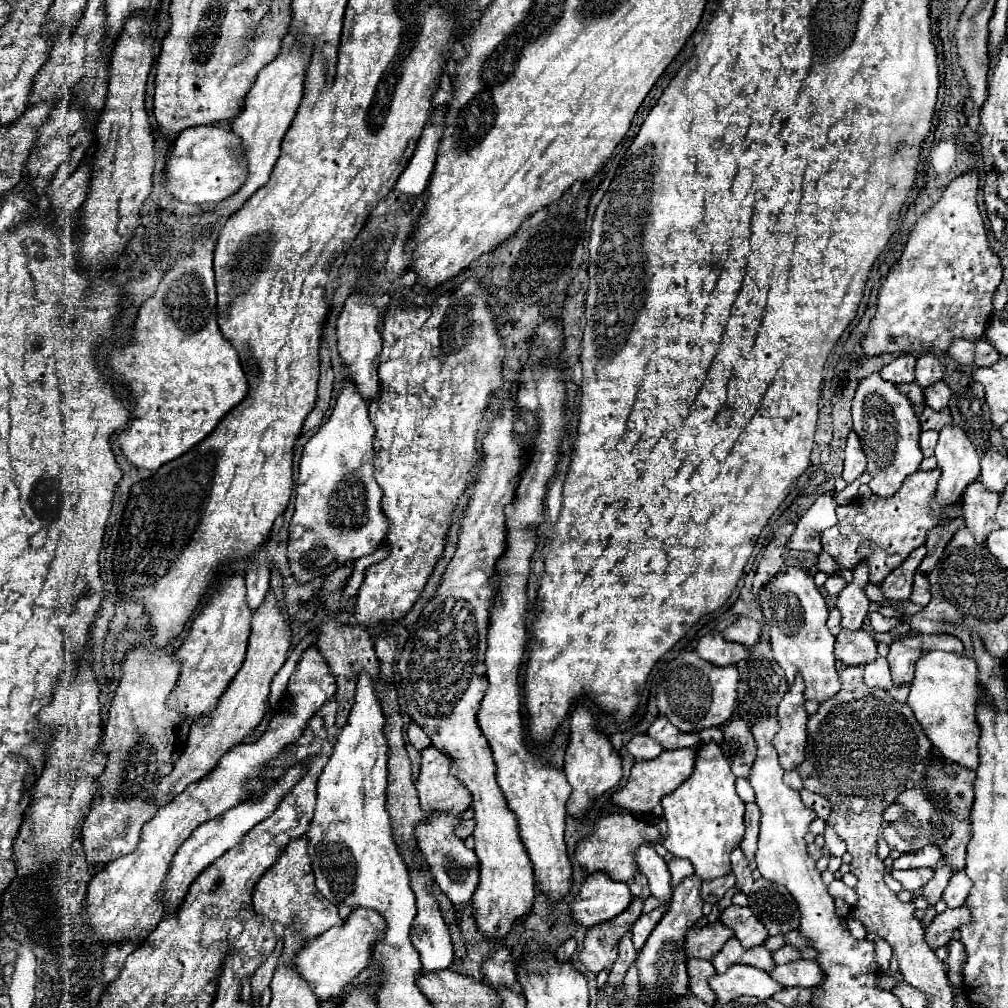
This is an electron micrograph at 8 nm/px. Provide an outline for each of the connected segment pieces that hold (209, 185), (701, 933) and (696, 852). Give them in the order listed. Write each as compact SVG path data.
M193 126L183 130L167 154L167 192L181 202L199 206L213 206L229 198L247 180L247 166L243 166L243 158L239 158L239 154L243 154L243 146L239 146L239 138L235 138L227 128Z
M713 922L707 926L693 926L687 930L687 940L685 940L685 954L689 958L705 958L711 960L723 944L733 936L729 928L725 928L721 922Z
M699 744L695 754L693 774L663 800L665 820L669 826L663 846L679 858L691 860L695 874L701 880L719 878L731 872L729 854L743 838L743 812L745 804L735 792L735 776L731 772L731 762L723 756L719 744Z

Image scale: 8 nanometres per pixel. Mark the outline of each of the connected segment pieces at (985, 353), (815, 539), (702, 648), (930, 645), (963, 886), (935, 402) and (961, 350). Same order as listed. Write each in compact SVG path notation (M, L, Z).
M979 340L977 342L977 348L975 348L975 364L977 366L993 366L997 360L999 360L999 352L995 350L995 346L987 344L985 340Z
M829 490L823 496L819 496L815 500L815 504L799 518L797 528L793 532L793 536L789 538L787 546L791 550L811 550L815 554L821 552L821 532L835 526L837 524L837 500L835 500L835 492Z
M709 632L703 638L699 638L695 652L715 664L715 666L729 666L739 664L747 656L747 648L737 642L727 642L721 638L721 632Z
M915 634L915 636L901 636L891 644L887 654L887 662L891 666L893 684L911 682L915 662L927 650L947 650L947 652L961 652L963 644L957 636L951 634Z
M959 868L959 870L955 870L955 874L949 880L949 886L943 892L943 900L947 902L949 908L959 908L965 904L969 890L971 890L971 880L967 878L965 870Z
M939 380L939 382L931 384L931 386L927 386L927 390L923 390L923 394L925 394L925 404L927 406L931 406L933 410L941 410L941 408L947 406L951 390L943 380Z
M955 340L955 342L949 346L947 354L949 354L951 358L955 358L957 364L961 364L961 366L969 366L969 364L973 364L971 352L973 352L975 342L977 342L977 340Z

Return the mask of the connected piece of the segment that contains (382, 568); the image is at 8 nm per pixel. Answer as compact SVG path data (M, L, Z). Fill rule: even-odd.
M467 278L465 282L459 284L459 288L455 292L439 296L431 306L391 304L387 308L385 318L383 318L383 332L381 332L383 334L383 350L381 350L381 356L379 356L379 394L371 400L377 406L369 406L369 416L371 416L375 428L377 428L375 444L373 444L375 454L377 454L375 480L383 490L381 506L383 506L383 512L385 512L385 516L389 520L389 530L387 530L387 536L385 536L385 544L391 548L391 552L383 562L369 566L367 572L365 572L365 580L363 580L361 588L359 588L357 604L355 604L355 620L361 626L367 626L367 624L369 626L379 626L379 624L385 624L385 622L391 622L391 620L399 620L401 616L405 616L411 610L411 606L419 598L427 578L431 576L437 558L443 552L445 534L447 534L447 528L449 528L449 524L453 520L453 512L455 512L455 508L459 504L459 498L465 494L465 488L469 484L469 478L471 478L475 466L481 460L481 454L477 454L477 446L475 446L477 444L477 430L479 430L479 422L483 420L483 412L489 406L489 398L495 396L495 392L503 390L503 360L505 360L505 344L501 344L501 336L499 336L499 330L495 326L495 314L493 314L491 306L487 304L487 298L489 298L489 294L483 290L483 286L477 284L477 280Z

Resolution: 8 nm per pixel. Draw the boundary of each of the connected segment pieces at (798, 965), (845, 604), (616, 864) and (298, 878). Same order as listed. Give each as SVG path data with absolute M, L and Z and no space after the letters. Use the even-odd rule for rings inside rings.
M793 960L783 966L775 966L771 978L783 986L813 988L823 982L823 972L815 960Z
M859 562L859 566L853 568L853 582L847 584L837 596L841 626L847 630L859 630L867 616L867 604L869 604L869 598L865 594L867 582L869 582L867 562Z
M617 812L617 814L609 814L605 818L599 818L595 822L593 830L595 830L593 834L577 840L575 860L587 874L605 872L611 880L617 880L617 882L625 882L639 872L637 862L635 862L635 850L641 844L655 844L661 838L659 828L655 828L653 824L647 824L643 820L637 820L629 812Z
M307 836L291 840L277 858L277 862L259 878L259 882L253 888L253 908L255 912L269 916L271 922L281 924L289 924L291 918L297 916L305 926L305 938L315 938L331 926L343 922L343 918L337 912L337 906L325 900L315 886L311 860L307 856Z

